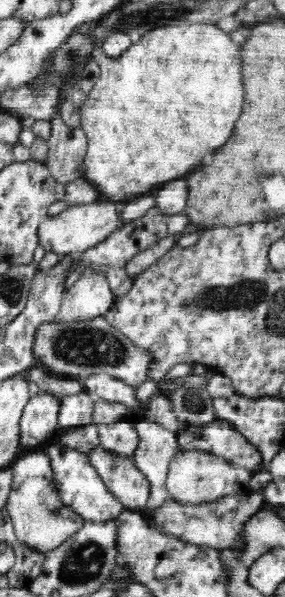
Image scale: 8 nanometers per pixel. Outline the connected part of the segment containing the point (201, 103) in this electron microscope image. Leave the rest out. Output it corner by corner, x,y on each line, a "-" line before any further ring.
193,24
182,26
161,26
153,28
143,34
140,38
135,38
132,45
121,56
109,58
102,49
102,44
97,42
91,52
93,63
100,66
100,78
93,86
90,94
82,106
80,116
80,126
86,134
87,152
83,161
83,176
96,187
99,193
109,196
113,201
130,201
138,196
149,194
160,188
165,182
181,178
195,170
201,160
211,154
215,148
223,146
227,138
233,132
233,126
241,114
243,106
243,80
241,80
241,50
233,40
216,25
211,24

